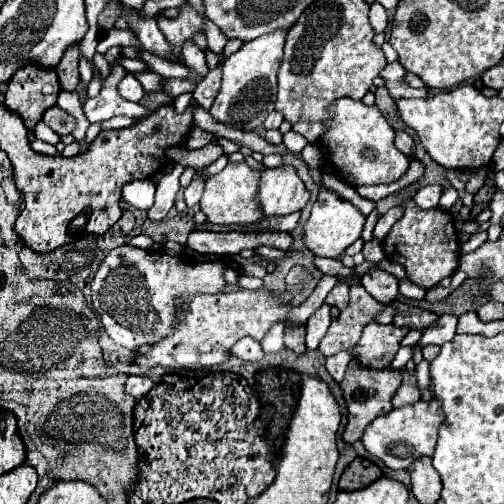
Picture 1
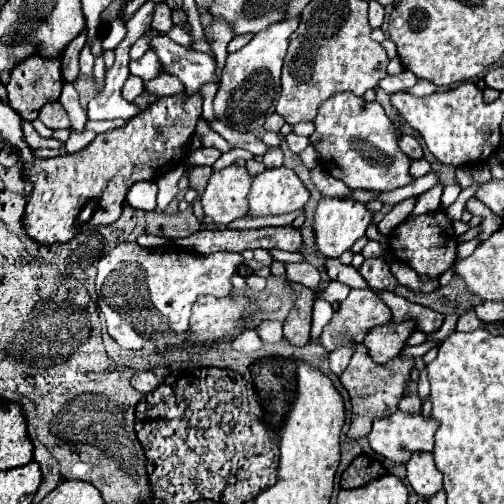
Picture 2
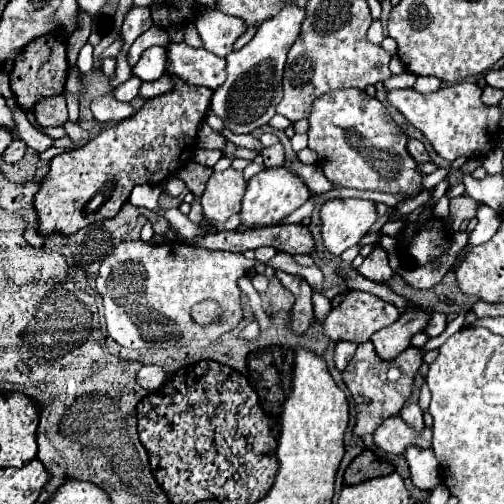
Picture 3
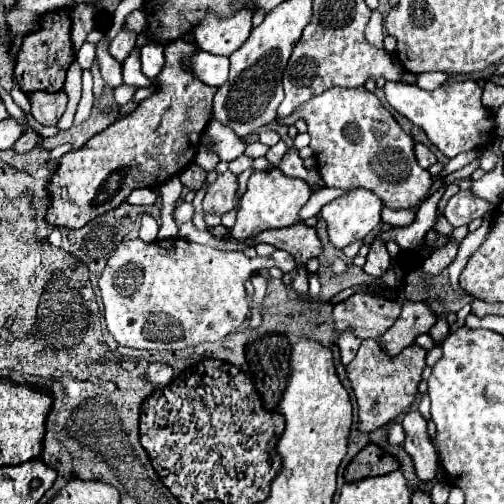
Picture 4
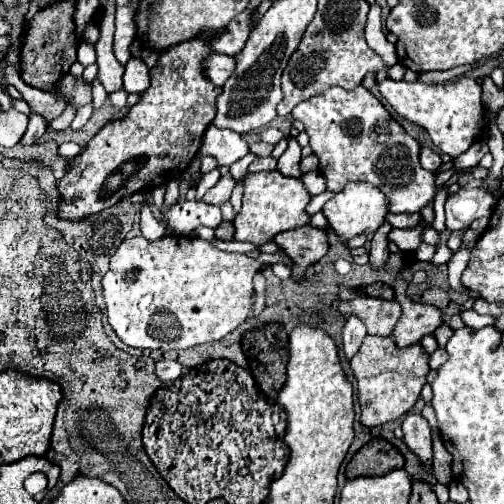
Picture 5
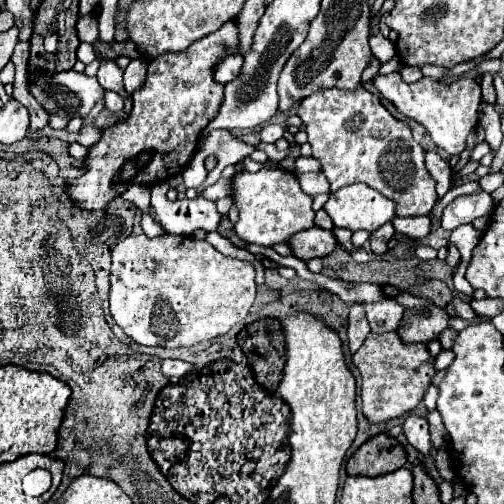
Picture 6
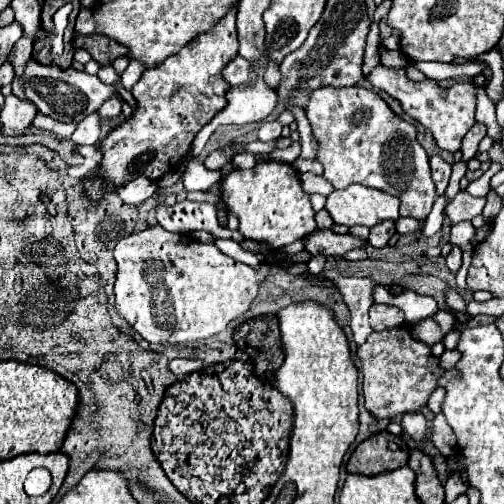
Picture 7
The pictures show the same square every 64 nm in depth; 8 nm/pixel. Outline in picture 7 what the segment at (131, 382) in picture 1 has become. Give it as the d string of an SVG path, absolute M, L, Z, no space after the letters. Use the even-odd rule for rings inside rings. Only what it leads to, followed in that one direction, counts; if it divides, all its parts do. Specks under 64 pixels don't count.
M176 358L176 360L170 360L170 370L182 378L182 376L188 376L190 372L196 372L204 366L202 360L186 360L186 358Z

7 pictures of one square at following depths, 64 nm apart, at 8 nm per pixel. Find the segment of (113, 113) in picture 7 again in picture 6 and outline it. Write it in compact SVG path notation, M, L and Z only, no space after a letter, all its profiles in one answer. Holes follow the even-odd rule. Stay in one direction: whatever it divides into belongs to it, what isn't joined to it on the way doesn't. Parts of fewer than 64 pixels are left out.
M110 92L110 94L106 94L104 108L106 108L108 112L112 112L112 114L118 114L118 112L124 108L124 98L122 98L120 94L116 94L116 92Z

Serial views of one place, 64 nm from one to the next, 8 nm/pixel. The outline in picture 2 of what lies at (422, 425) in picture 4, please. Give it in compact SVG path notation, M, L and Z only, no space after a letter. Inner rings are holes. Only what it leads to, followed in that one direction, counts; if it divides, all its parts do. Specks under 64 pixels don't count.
M406 394L406 396L400 400L398 408L400 408L402 412L420 412L420 410L422 410L422 400L418 398L418 394ZM414 452L406 468L408 468L408 482L412 484L416 494L430 498L442 488L442 476L434 464L432 452Z

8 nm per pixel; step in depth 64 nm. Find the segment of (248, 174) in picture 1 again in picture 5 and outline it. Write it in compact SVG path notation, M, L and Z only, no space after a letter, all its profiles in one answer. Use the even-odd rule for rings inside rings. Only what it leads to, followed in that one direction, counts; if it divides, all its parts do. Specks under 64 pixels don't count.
M228 174L228 176L222 176L222 178L218 180L218 184L204 194L204 202L220 206L222 202L226 202L226 200L230 198L234 186L236 186L236 180L234 180L230 174Z

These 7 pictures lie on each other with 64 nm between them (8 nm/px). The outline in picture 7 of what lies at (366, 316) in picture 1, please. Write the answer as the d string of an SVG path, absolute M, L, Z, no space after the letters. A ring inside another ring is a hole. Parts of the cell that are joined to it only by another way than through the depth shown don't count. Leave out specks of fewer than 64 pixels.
M372 304L370 308L370 326L380 332L392 326L400 326L404 324L404 312L396 306L388 306L388 304Z

